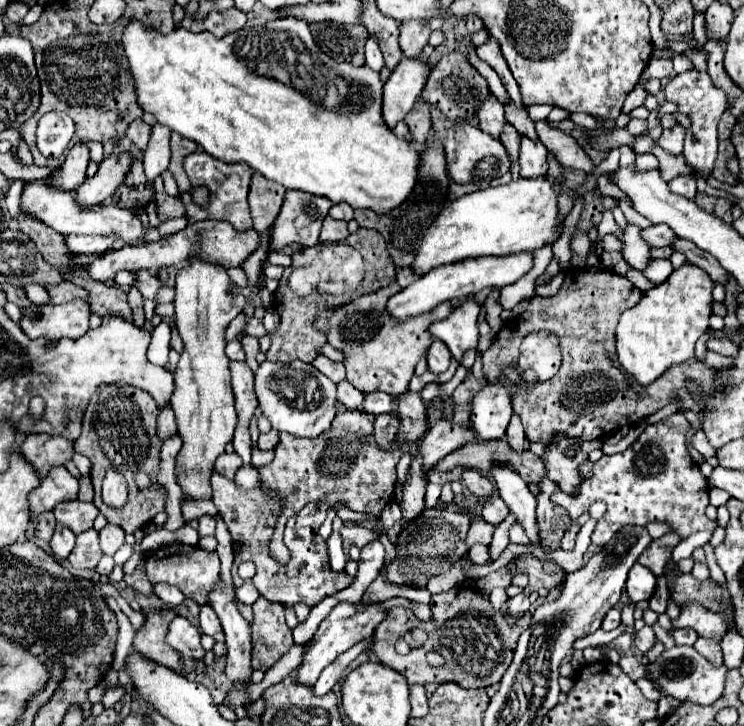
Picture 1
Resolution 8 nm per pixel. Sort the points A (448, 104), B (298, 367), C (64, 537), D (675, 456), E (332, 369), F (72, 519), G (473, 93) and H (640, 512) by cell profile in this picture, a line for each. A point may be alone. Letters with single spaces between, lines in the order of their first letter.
A G
B
C
D H
E
F

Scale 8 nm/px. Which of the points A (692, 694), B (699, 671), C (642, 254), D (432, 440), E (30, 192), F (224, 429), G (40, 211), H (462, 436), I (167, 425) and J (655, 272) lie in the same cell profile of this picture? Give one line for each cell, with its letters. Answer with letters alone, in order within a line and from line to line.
A B
C
D H
E G
F
I
J

